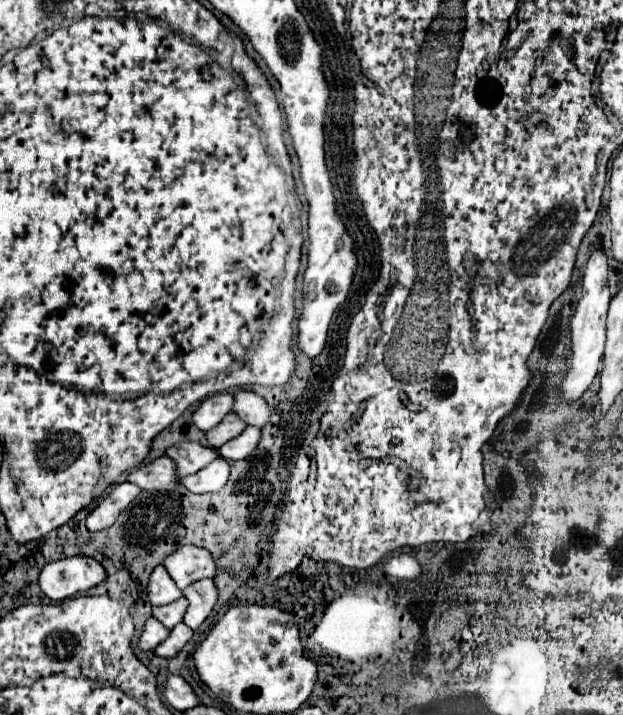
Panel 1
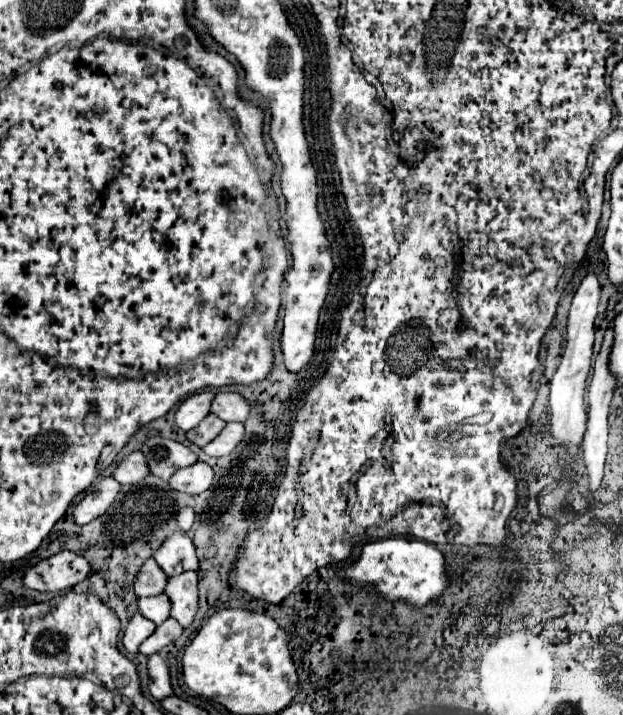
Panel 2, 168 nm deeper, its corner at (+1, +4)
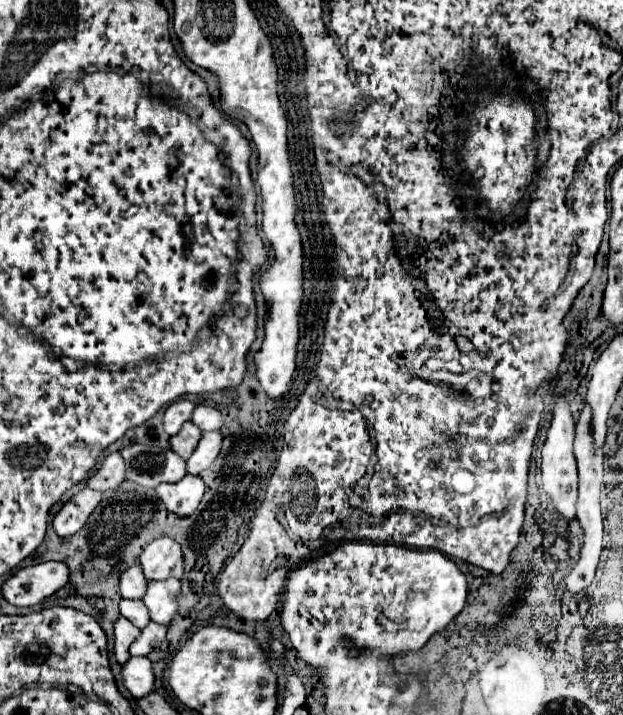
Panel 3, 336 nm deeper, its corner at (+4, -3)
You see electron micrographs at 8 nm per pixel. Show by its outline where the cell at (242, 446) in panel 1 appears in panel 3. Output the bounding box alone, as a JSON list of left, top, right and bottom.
[186,431,224,475]

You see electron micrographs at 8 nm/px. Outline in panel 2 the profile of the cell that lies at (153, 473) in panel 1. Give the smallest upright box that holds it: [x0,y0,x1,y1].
[113,452,149,484]

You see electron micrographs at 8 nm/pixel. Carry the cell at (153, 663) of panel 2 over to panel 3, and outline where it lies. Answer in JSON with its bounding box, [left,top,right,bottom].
[122,657,154,699]

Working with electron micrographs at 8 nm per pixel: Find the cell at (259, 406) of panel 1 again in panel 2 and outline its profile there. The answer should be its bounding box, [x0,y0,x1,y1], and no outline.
[211,392,249,422]

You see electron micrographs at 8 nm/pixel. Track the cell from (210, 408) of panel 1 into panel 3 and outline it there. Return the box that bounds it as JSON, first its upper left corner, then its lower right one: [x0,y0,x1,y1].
[164,399,196,435]

